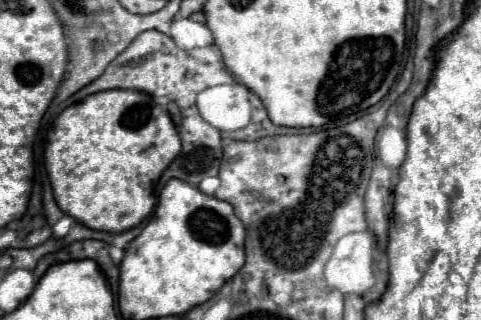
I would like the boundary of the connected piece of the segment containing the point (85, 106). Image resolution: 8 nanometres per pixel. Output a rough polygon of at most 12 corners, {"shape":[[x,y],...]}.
{"shape":[[144,92],[68,106],[44,150],[58,208],[124,232],[178,132]]}

